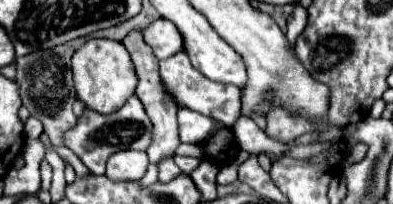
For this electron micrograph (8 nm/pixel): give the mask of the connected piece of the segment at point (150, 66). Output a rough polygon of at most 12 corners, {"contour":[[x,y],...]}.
{"contour":[[130,30],[122,44],[136,96],[152,120],[148,158],[158,164],[180,146],[178,108],[160,84],[152,48]]}

